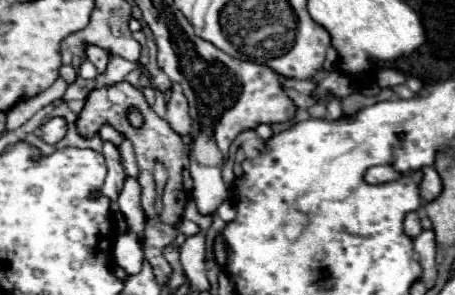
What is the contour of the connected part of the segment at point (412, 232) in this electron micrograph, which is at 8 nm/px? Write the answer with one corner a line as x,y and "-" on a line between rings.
410,212
410,214
406,216
406,220
404,220
404,232
406,232
410,238
414,238
414,236
418,236
418,234
422,232
418,212

